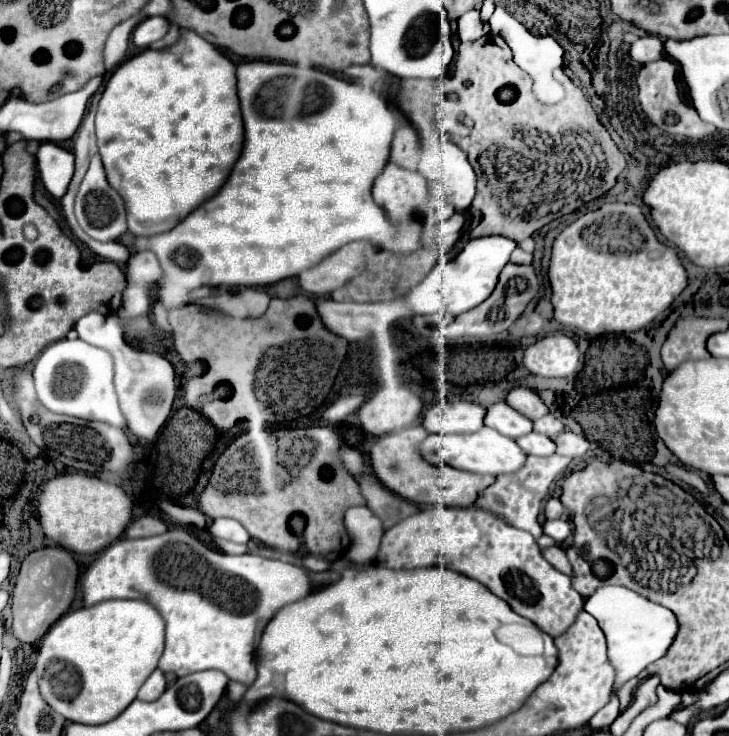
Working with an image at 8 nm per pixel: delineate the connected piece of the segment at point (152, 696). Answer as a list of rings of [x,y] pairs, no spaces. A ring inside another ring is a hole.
[[[155,669],[153,673],[151,673],[151,677],[143,683],[143,687],[139,689],[139,699],[141,701],[155,701],[163,691],[165,691],[165,687],[167,687],[167,681],[165,681],[165,675],[163,675],[163,671],[161,669]]]

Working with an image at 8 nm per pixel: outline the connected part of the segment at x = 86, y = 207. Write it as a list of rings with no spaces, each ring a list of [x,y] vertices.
[[[95,155],[91,159],[91,165],[89,165],[89,171],[79,187],[79,193],[77,193],[77,199],[75,199],[75,215],[77,215],[77,221],[81,225],[81,229],[97,239],[97,241],[115,241],[119,239],[125,231],[127,231],[127,221],[125,221],[125,207],[123,207],[123,199],[119,197],[119,193],[107,183],[105,179],[105,171],[103,171],[103,165],[101,165],[101,157]]]

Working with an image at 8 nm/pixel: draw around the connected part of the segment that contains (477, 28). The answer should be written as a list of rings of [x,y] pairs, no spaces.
[[[477,9],[463,13],[457,23],[459,23],[457,35],[461,41],[477,41],[479,37],[485,35],[485,23],[481,21]]]

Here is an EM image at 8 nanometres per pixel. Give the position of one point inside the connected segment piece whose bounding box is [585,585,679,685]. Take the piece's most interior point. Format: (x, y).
(638, 631)

